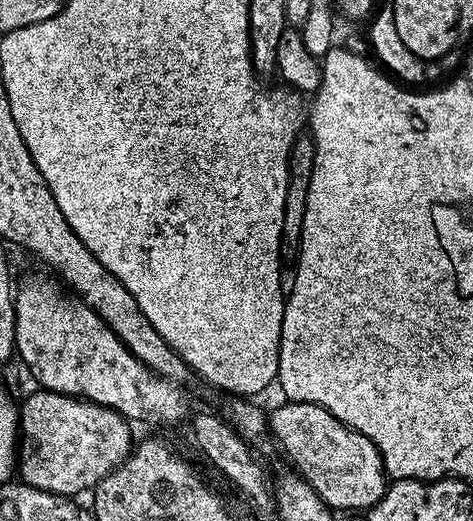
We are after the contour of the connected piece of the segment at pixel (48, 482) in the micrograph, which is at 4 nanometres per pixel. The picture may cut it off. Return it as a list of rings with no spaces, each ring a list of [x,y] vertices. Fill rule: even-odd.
[[[43,387],[35,390],[37,393],[32,393],[25,399],[24,405],[19,406],[20,423],[18,426],[18,477],[23,484],[41,489],[47,493],[53,493],[59,497],[69,499],[79,498],[79,493],[87,494],[89,491],[95,490],[96,484],[102,479],[106,479],[106,475],[113,473],[116,468],[128,458],[129,453],[134,448],[134,440],[132,441],[133,426],[124,418],[117,409],[108,409],[105,405],[96,405],[92,401],[86,401],[78,397],[70,397],[67,393],[55,393]]]

